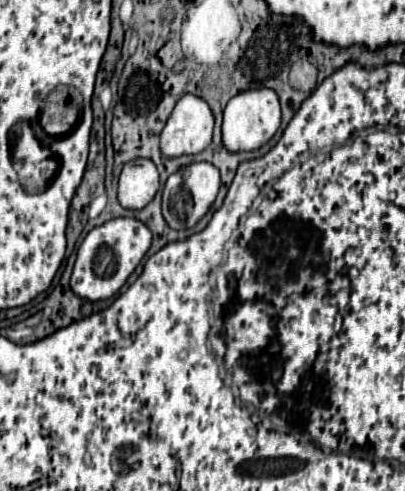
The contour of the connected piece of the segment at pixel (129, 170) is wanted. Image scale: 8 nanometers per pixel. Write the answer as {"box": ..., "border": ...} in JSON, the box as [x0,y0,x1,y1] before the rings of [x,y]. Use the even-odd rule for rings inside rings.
{"box":[118,160,160,210],"border":[[[152,160],[128,162],[118,180],[118,200],[128,210],[142,210],[158,192],[160,180]]]}

